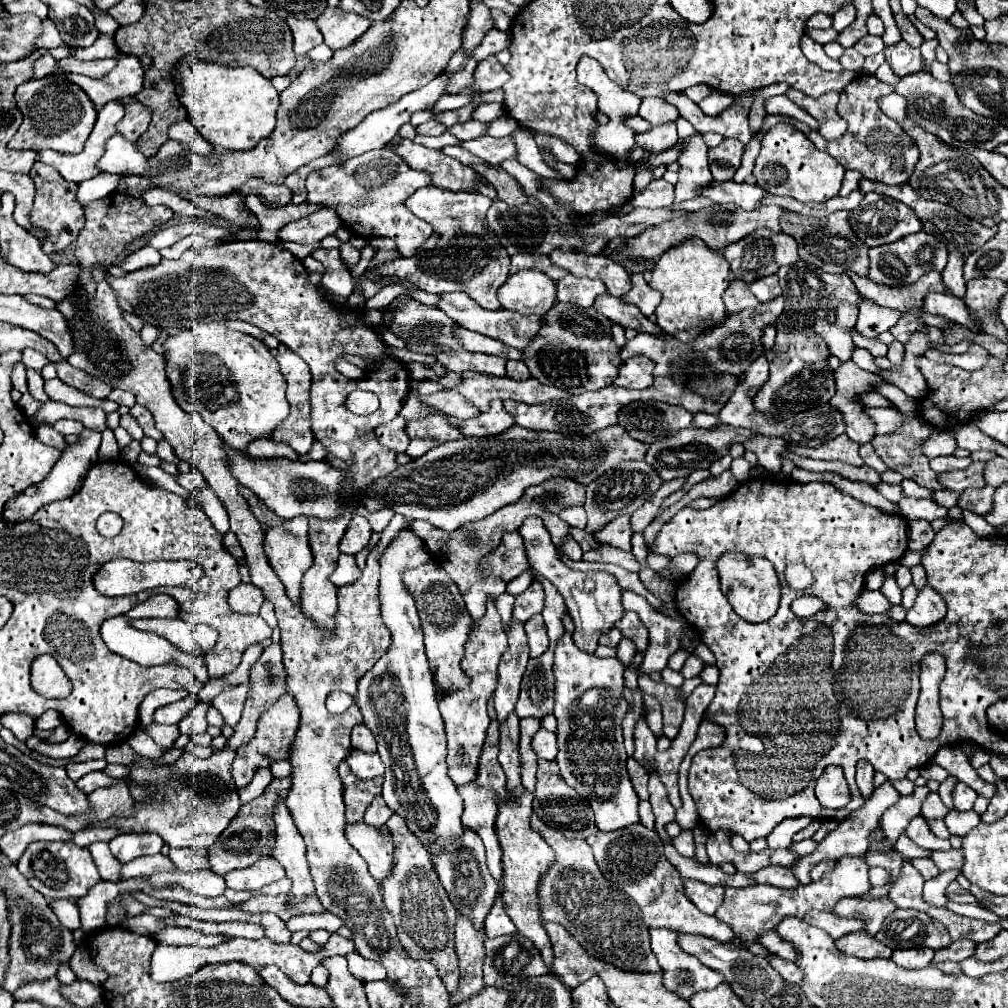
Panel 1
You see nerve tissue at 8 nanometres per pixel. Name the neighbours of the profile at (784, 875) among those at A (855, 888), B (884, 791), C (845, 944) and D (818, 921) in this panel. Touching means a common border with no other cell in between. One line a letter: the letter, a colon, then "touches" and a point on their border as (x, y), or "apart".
A: touches (778, 886)
B: touches (794, 876)
C: apart
D: apart

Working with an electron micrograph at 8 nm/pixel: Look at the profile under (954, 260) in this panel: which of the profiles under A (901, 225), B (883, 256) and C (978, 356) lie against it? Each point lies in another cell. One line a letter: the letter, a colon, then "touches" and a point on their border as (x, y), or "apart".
A: apart
B: touches (946, 262)
C: apart

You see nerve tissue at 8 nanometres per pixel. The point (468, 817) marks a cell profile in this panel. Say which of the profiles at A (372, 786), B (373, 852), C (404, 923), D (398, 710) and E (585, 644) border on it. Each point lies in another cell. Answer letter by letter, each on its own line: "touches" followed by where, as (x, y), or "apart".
A: apart
B: apart
C: apart
D: touches (462, 806)
E: apart

